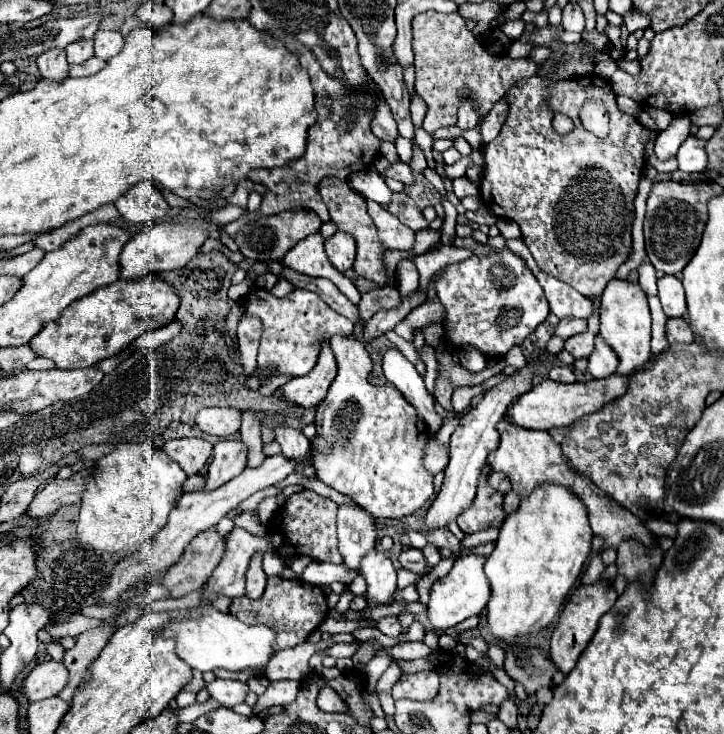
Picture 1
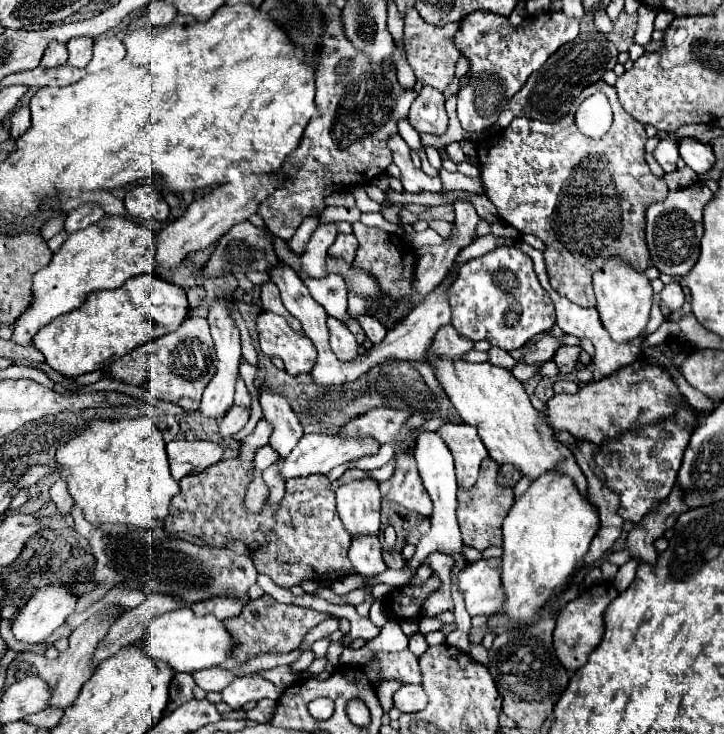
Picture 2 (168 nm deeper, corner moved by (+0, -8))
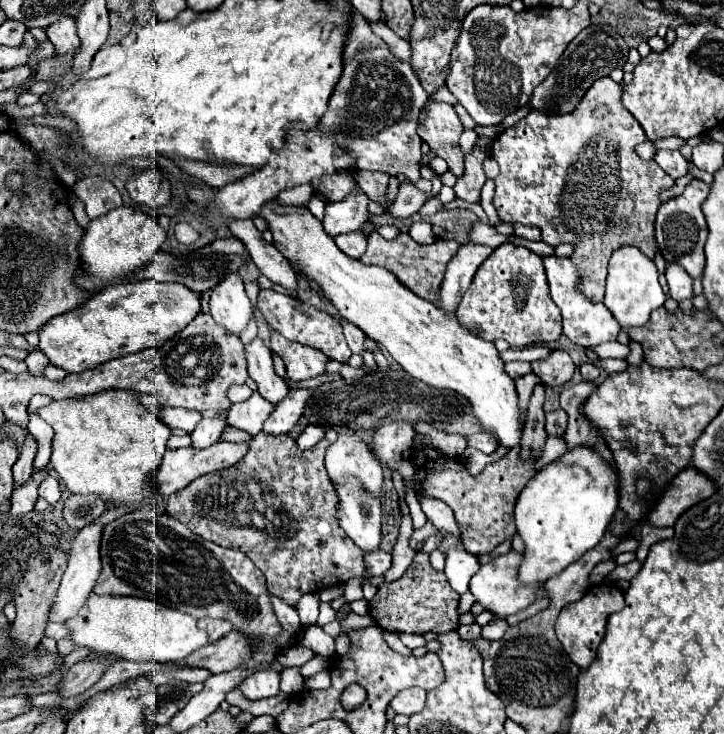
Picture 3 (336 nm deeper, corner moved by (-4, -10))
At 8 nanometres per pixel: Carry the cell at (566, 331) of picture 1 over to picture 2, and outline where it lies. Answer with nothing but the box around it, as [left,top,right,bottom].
[523,335,561,363]

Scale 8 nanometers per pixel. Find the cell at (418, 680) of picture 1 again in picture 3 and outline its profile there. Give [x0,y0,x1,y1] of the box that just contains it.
[391,689,425,715]

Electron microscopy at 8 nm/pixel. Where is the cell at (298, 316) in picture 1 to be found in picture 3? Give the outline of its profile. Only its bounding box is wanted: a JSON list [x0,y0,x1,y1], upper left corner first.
[271,333,329,381]

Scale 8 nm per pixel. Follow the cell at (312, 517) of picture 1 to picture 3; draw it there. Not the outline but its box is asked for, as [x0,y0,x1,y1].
[167,433,363,605]

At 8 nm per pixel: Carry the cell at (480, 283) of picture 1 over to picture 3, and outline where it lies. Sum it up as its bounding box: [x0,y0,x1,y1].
[457,243,561,347]

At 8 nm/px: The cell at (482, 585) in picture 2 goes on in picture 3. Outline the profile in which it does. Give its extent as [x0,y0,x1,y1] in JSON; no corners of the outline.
[469,551,541,617]

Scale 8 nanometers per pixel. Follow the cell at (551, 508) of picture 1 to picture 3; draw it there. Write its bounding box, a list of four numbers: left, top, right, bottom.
[515,447,619,583]

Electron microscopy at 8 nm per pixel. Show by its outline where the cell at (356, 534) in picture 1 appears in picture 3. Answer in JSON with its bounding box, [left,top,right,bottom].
[325,431,383,497]

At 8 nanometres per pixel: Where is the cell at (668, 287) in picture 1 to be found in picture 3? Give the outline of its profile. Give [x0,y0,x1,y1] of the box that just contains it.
[665,263,693,301]

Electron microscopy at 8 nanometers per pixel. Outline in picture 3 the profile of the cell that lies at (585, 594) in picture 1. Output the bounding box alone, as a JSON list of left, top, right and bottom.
[555,585,625,669]

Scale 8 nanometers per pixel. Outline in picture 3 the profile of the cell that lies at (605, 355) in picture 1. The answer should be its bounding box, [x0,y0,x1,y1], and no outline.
[543,257,619,347]

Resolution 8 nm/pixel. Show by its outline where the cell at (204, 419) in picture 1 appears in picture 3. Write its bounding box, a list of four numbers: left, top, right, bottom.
[227,391,273,435]

